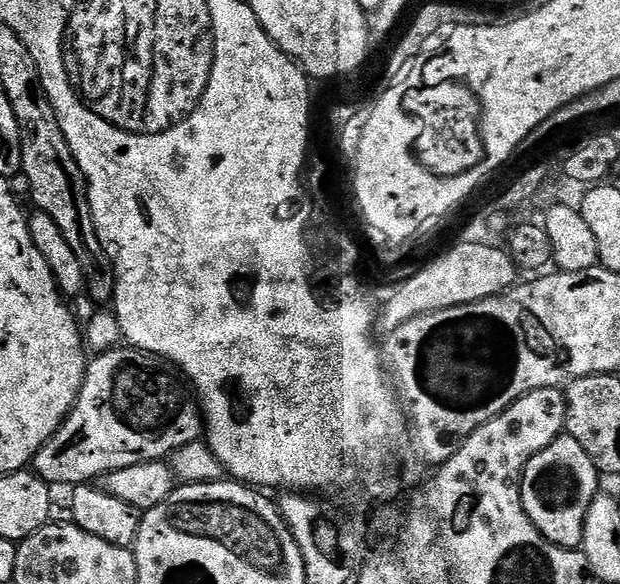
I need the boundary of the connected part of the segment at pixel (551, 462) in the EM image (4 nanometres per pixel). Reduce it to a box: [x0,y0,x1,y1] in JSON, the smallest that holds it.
[521,435,598,549]

